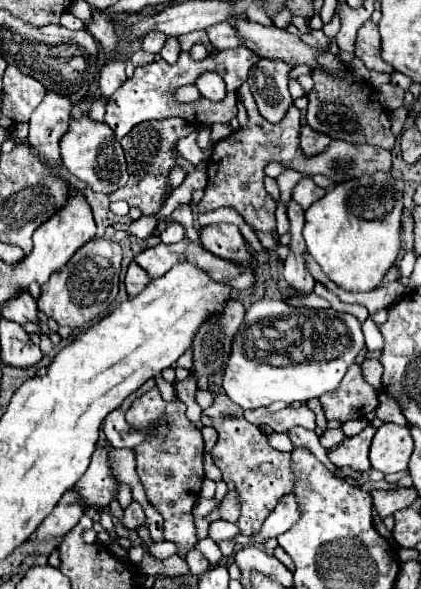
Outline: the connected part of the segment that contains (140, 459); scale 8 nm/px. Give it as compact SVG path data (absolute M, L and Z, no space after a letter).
M157 387L137 397L133 405L129 407L127 421L133 423L135 427L145 427L149 423L155 423L161 415L165 415L169 421L169 427L171 427L169 435L165 439L151 437L143 441L139 447L135 447L135 459L137 459L137 475L147 491L147 499L165 519L163 523L165 539L177 543L179 555L185 557L183 553L189 551L199 541L191 509L195 507L199 499L197 495L201 489L201 481L205 477L203 475L203 437L201 437L201 431L187 419L185 405L181 401L159 403L159 399L161 395Z

